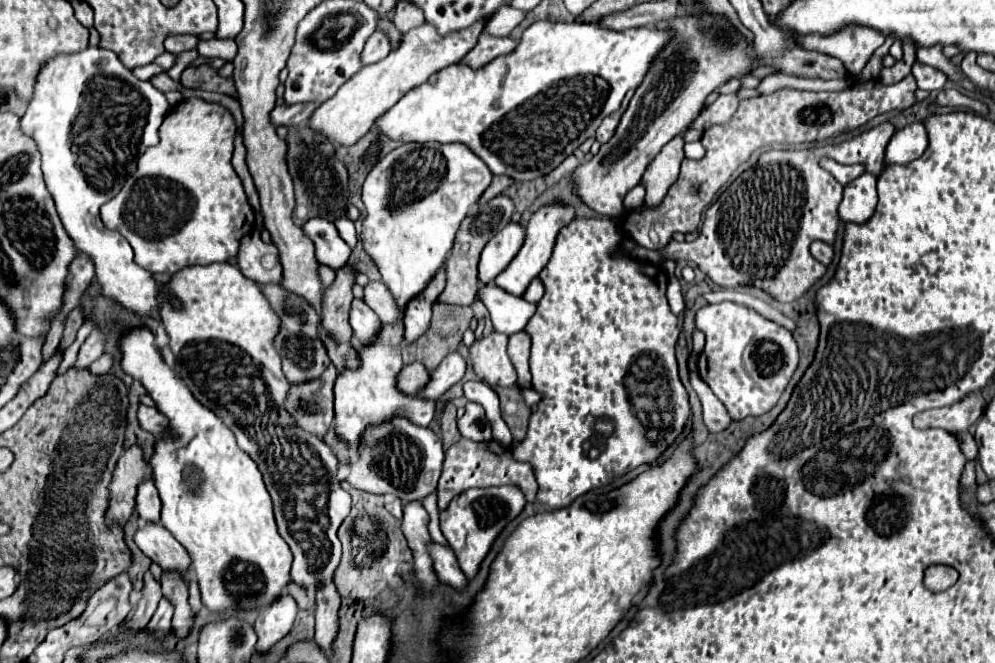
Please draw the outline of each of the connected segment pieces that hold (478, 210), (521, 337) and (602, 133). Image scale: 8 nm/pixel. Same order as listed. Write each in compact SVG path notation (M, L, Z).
M497 195L493 197L487 205L475 207L467 219L463 219L459 233L455 237L455 245L451 249L451 255L447 259L447 285L445 291L439 295L437 303L445 303L445 305L471 305L475 301L477 289L479 289L479 281L477 281L477 263L479 263L479 255L485 247L485 243L489 241L489 237L493 237L495 233L499 233L509 221L511 215L515 211L515 203L513 199L509 199L507 195Z
M519 331L509 337L509 359L517 371L519 387L531 387L531 373L527 363L529 349L531 349L531 337L527 331Z
M635 90L628 91L623 99L621 109L615 111L615 113L611 113L611 115L609 115L601 125L599 125L599 129L597 129L597 141L599 141L599 143L605 143L605 141L609 141L609 139L613 137L613 133L615 133L615 129L617 129L617 125L619 125L622 114L628 107L629 101L631 100L631 97L633 97L634 93Z

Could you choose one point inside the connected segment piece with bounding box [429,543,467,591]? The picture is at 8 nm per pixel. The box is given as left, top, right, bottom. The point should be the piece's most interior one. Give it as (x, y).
(448, 571)

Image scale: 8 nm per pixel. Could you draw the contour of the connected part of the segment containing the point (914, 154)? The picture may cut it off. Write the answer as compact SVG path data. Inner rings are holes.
M911 123L891 137L887 151L885 151L885 159L889 161L889 165L907 163L907 161L921 157L925 153L927 145L929 145L929 139L927 139L925 125Z

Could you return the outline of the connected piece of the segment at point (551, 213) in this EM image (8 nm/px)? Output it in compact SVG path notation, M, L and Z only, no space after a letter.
M561 203L541 207L541 209L529 219L529 225L527 225L527 229L525 229L523 247L519 249L519 253L515 255L515 259L507 265L507 269L495 277L495 285L501 287L503 291L515 295L515 297L523 297L527 285L529 285L529 283L541 273L541 269L549 263L549 257L551 257L553 247L555 247L555 237L557 237L557 233L559 233L561 227L565 227L573 217L575 217L573 207L567 207L567 205L561 205Z

